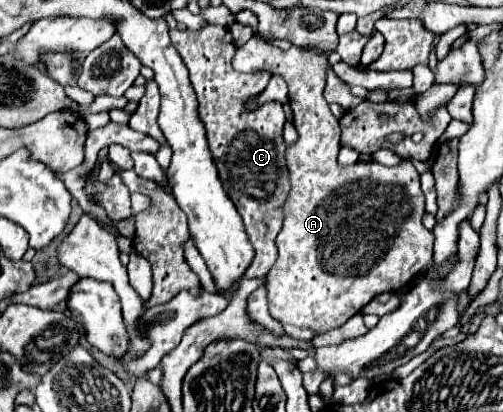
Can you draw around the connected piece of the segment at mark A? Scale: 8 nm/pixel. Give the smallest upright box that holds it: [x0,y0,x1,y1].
[233,37,459,335]

